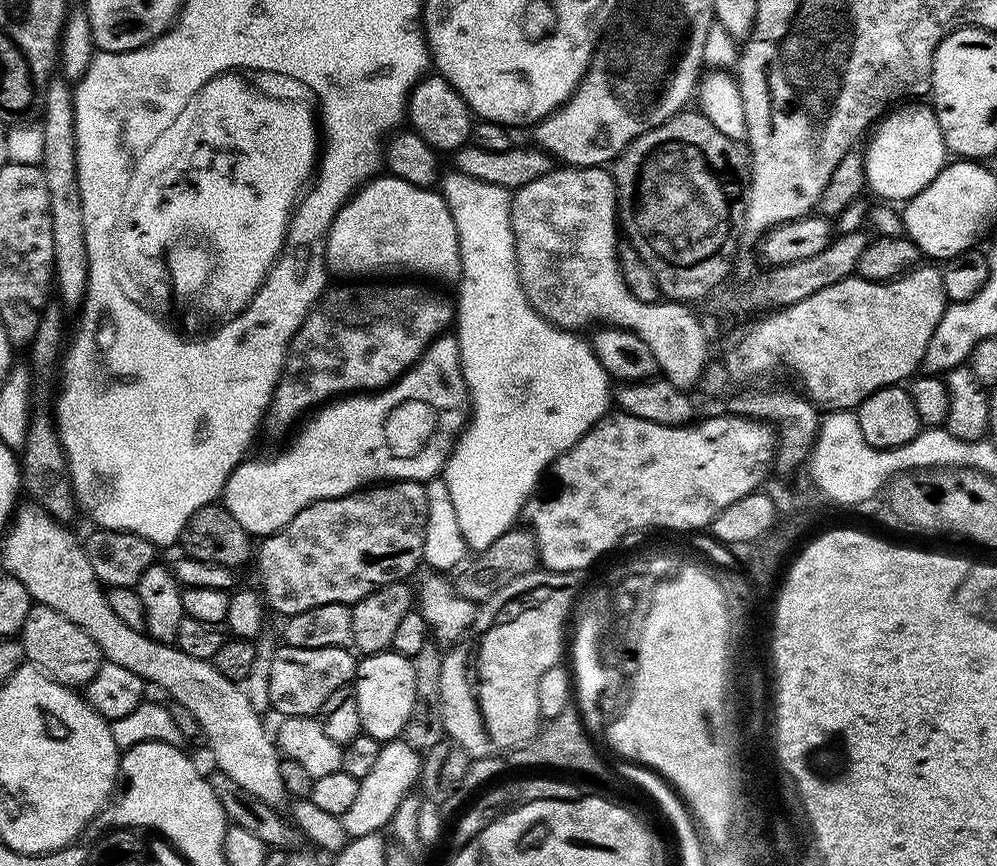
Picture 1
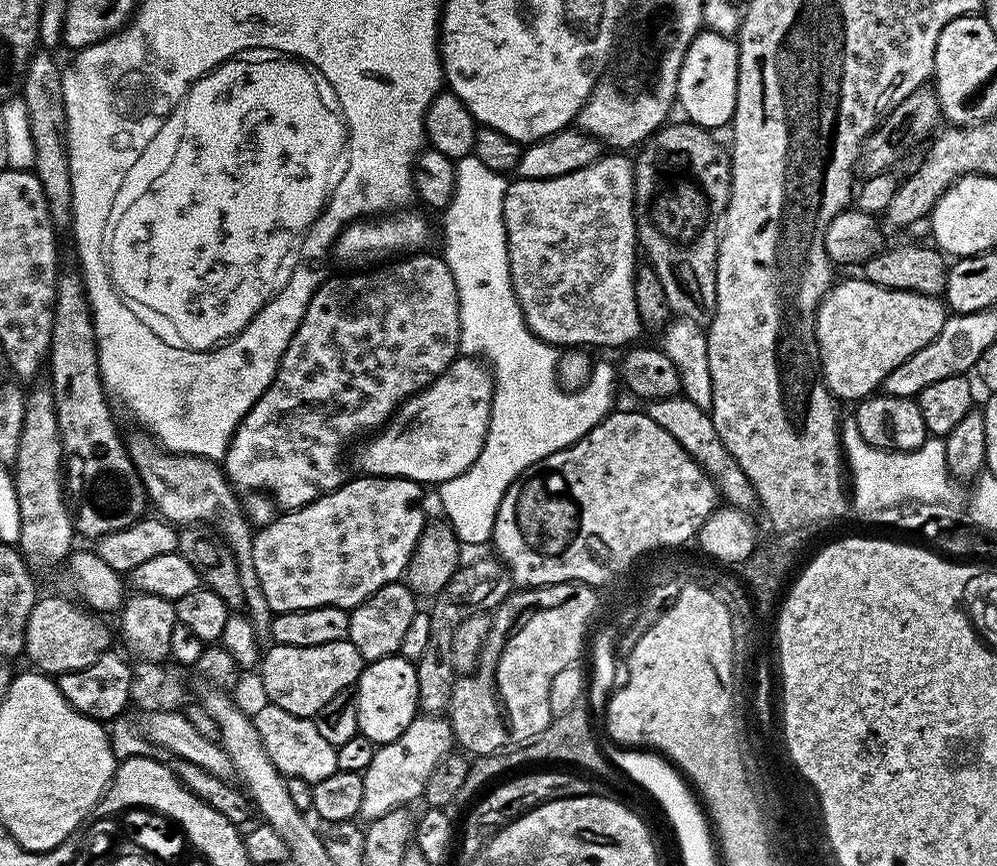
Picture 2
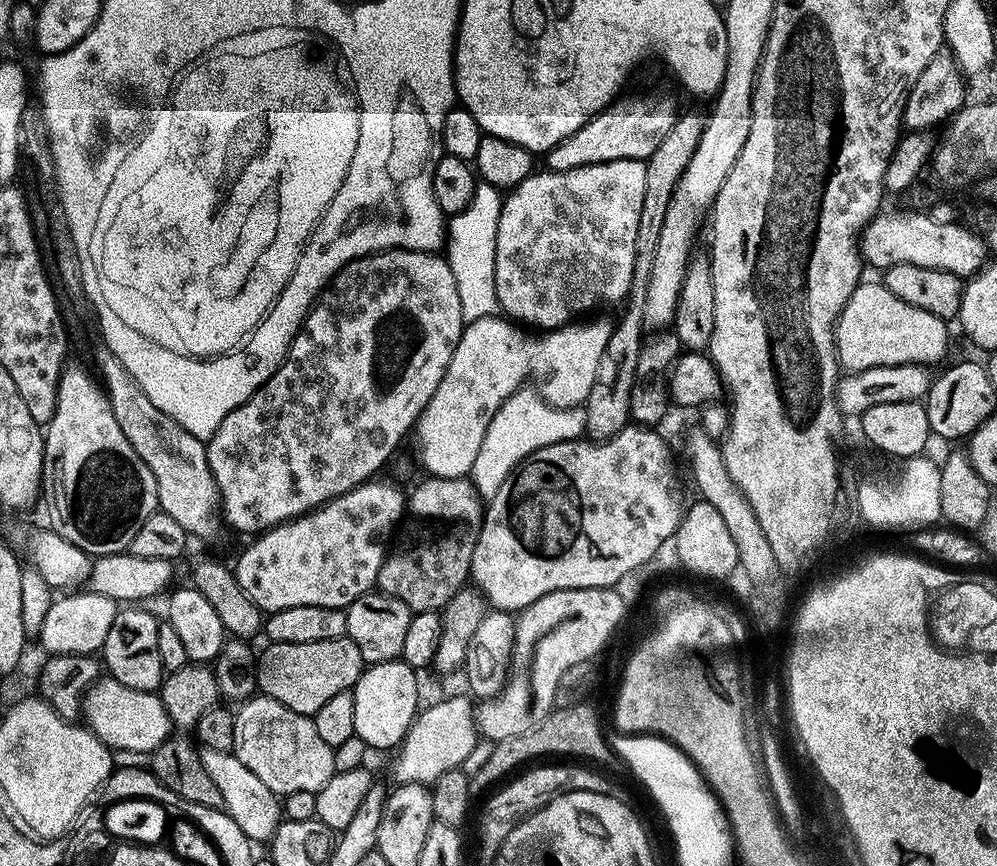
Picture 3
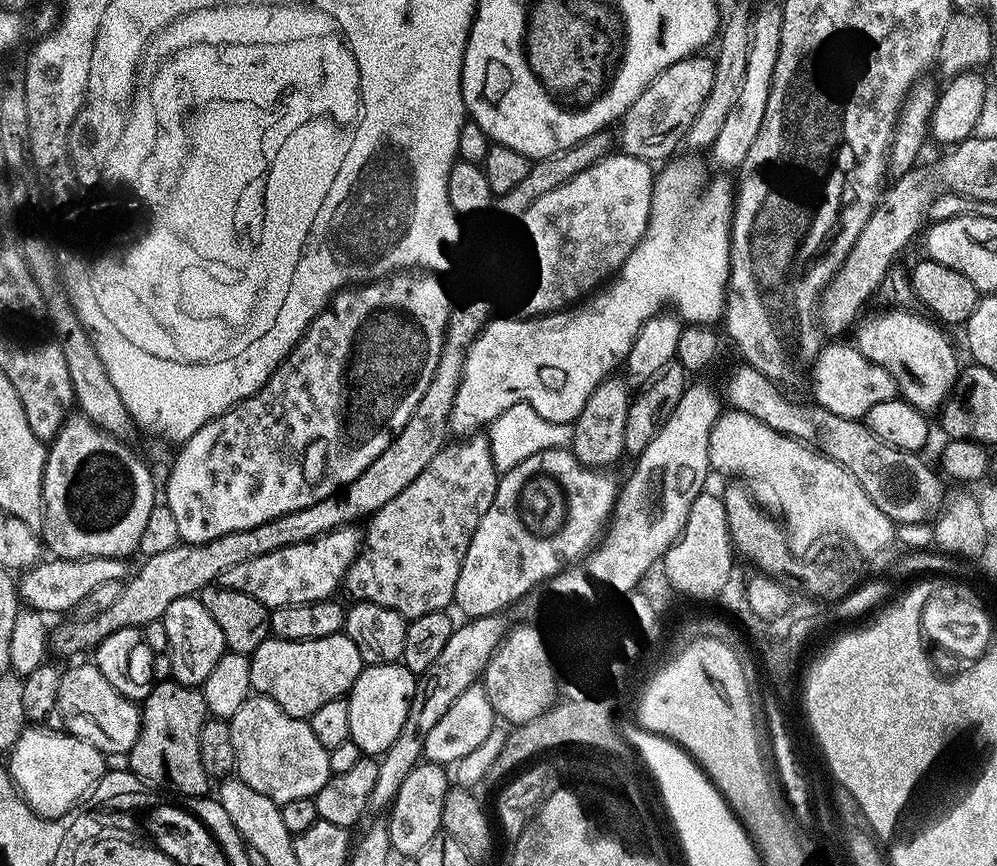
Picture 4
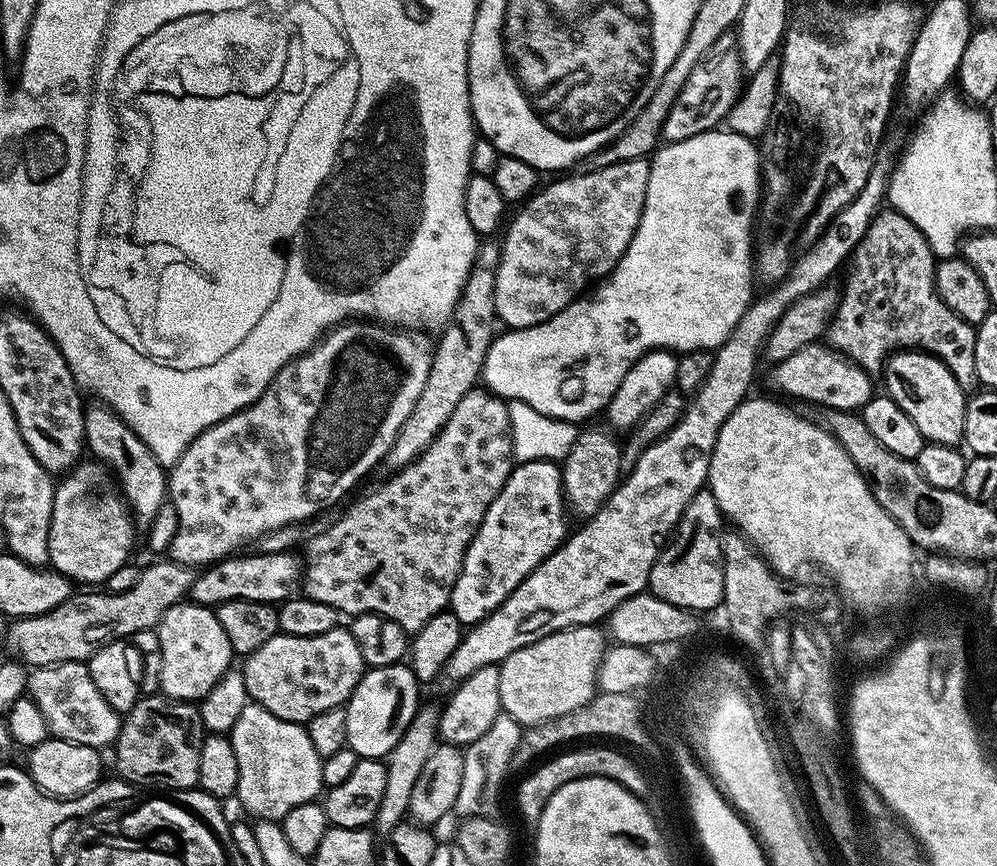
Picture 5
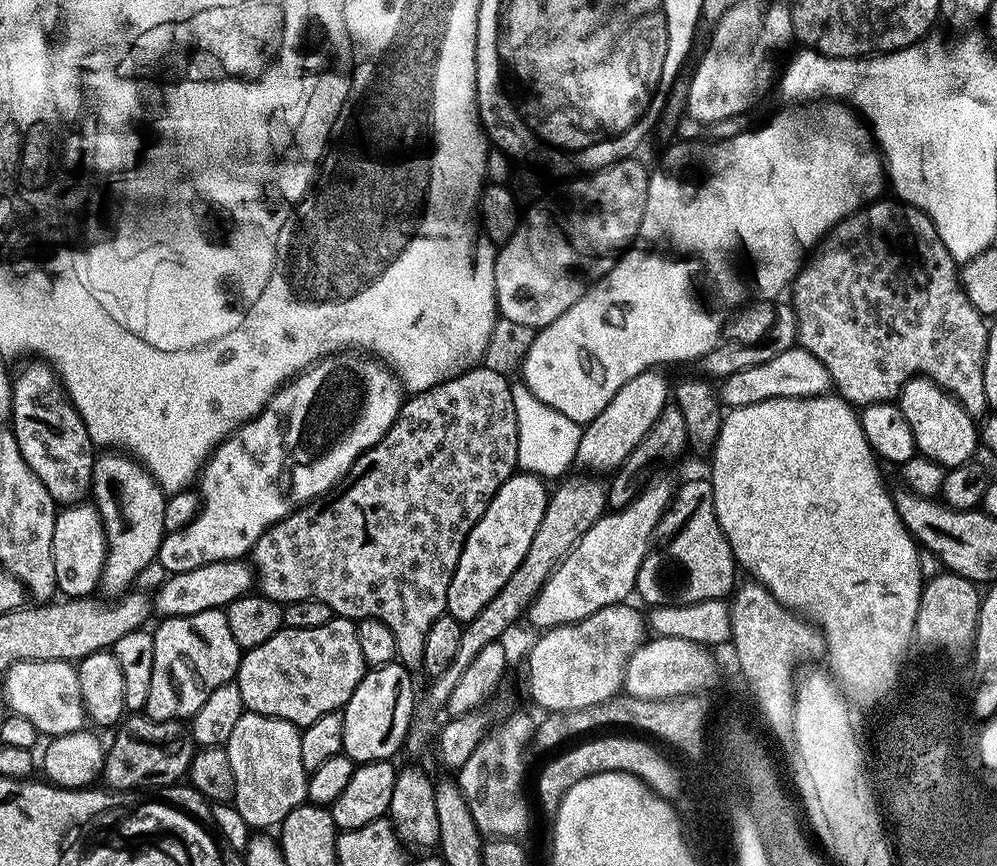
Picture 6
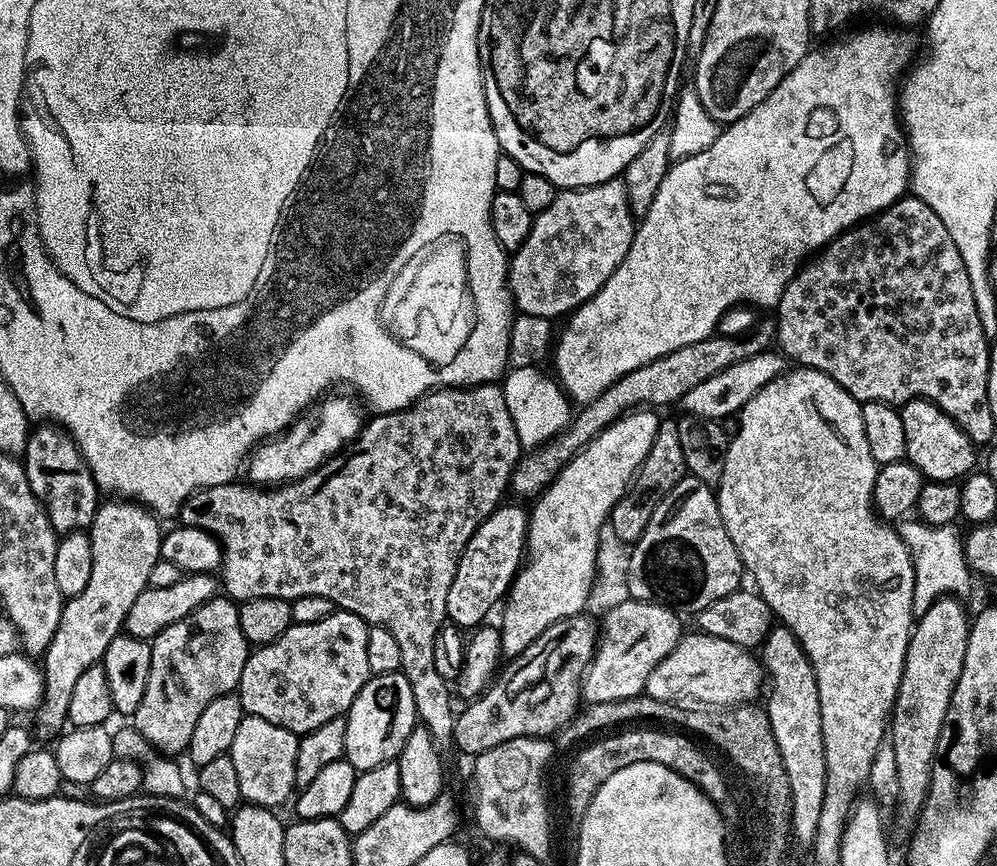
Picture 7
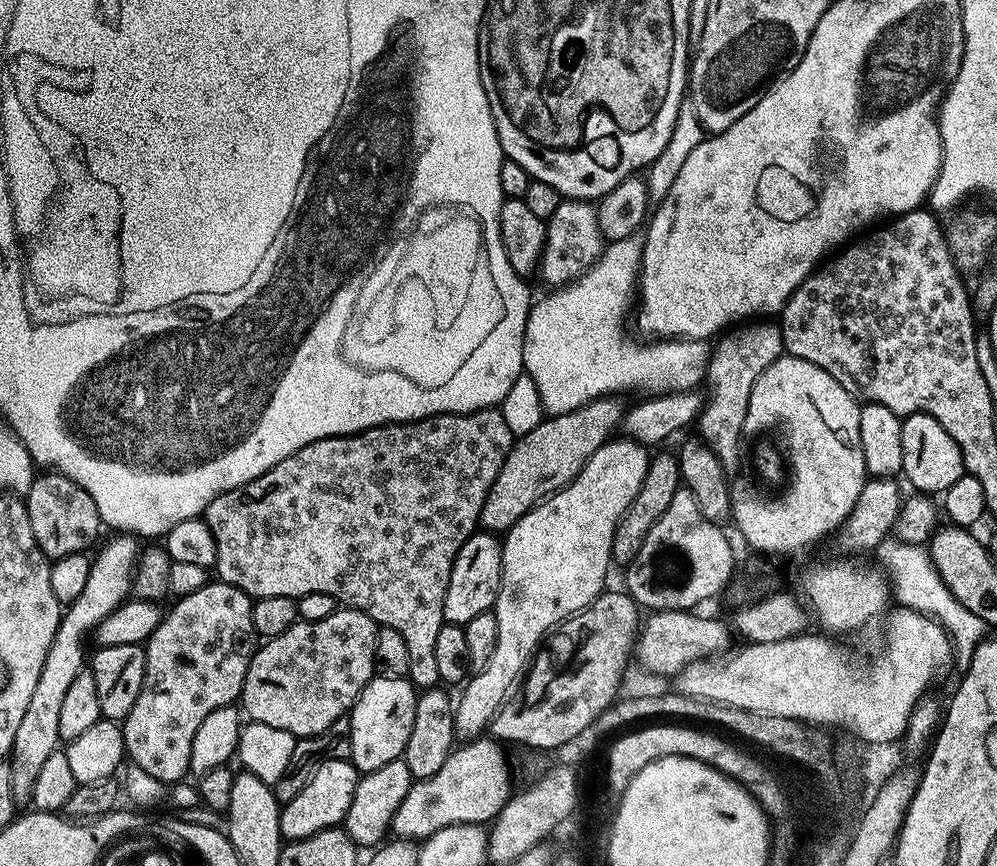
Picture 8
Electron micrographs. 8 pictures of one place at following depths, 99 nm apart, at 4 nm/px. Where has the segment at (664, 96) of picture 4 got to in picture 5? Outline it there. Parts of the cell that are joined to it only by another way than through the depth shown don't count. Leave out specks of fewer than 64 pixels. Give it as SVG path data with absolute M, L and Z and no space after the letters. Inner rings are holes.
M735 51L720 52L713 60L705 58L700 64L694 66L664 123L667 139L685 140L703 132L713 131L725 119L741 94L740 72L742 73L742 65Z

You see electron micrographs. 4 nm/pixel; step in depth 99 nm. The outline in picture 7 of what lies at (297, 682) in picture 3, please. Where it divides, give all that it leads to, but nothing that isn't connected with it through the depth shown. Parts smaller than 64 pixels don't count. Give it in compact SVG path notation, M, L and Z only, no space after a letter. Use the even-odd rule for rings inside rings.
M333 610L329 616L322 618L322 622L291 624L282 638L257 647L249 655L238 689L245 713L266 718L266 722L274 722L274 726L282 726L297 734L318 730L322 722L347 714L354 698L358 698L362 686L370 678L370 666L366 662L368 630L369 625L358 618L358 614L343 610Z

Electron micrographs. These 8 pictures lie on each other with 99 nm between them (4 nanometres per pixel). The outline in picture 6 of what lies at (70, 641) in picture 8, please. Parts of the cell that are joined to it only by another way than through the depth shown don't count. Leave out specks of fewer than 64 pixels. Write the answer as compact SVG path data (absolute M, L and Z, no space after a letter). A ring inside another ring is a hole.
M104 450L99 453L92 467L92 490L90 493L91 499L96 505L96 509L100 512L100 517L104 523L104 533L108 539L108 553L104 559L104 569L100 575L100 588L103 591L108 591L107 595L112 598L119 597L121 594L127 593L129 589L133 587L138 578L138 574L141 573L143 568L150 566L150 562L156 559L158 550L160 549L160 543L164 541L166 535L164 531L164 515L166 514L166 493L163 488L161 488L160 483L158 483L147 470L145 470L142 465L139 464L137 460L133 460L131 456L119 451L119 450Z

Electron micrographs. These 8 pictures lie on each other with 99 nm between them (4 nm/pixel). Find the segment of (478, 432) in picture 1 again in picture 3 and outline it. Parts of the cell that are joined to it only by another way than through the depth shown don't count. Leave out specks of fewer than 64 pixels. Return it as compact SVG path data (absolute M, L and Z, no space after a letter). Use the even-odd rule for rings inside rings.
M480 182L470 206L451 217L446 224L446 259L454 274L454 282L458 282L458 302L462 302L462 314L468 322L493 315L498 308L494 266L498 218L503 205L501 189ZM535 387L520 388L496 411L486 430L486 438L482 438L482 450L478 450L478 458L474 458L474 466L470 473L470 479L476 485L476 491L480 493L481 497L490 498L502 486L502 482L506 482L508 475L530 454L551 444L581 439L585 435L584 414L583 407L555 408L550 406L541 398Z

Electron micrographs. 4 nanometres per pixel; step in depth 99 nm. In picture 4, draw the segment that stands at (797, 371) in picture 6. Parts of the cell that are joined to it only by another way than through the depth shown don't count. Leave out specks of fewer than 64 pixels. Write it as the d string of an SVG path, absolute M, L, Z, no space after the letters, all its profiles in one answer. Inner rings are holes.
M828 342L820 349L816 363L811 365L812 392L815 403L821 404L830 414L838 414L842 418L864 420L869 410L878 406L878 402L890 402L897 399L896 380L882 366L870 362L861 354L860 349L848 344Z

